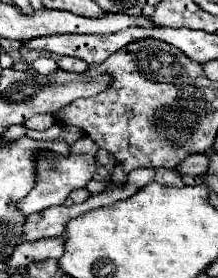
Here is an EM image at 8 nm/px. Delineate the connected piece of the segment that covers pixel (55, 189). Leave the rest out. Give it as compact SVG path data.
M45 152L37 158L37 184L35 188L19 202L19 208L23 210L25 216L33 214L33 212L41 212L45 208L51 206L59 206L65 202L65 198L69 196L69 192L77 190L77 188L85 188L87 182L93 178L95 174L95 158L89 154L71 154L71 156L59 156L53 152Z

